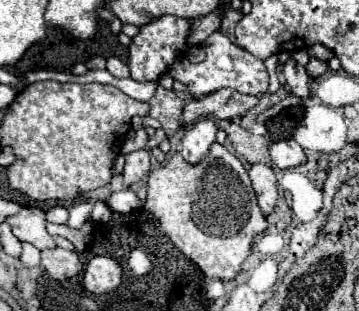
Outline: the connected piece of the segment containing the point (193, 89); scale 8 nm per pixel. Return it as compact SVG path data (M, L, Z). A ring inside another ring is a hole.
M216 31L206 39L202 47L206 52L206 59L202 63L192 63L187 58L180 57L180 59L176 59L176 63L172 63L172 67L168 67L168 75L176 81L182 81L192 99L200 99L200 97L210 95L210 93L218 91L222 87L230 87L238 93L256 95L256 97L266 93L266 89L268 89L268 71L266 71L264 63L260 59L256 59L254 55L250 55L248 51L244 51L242 47L234 45L230 41L230 37Z

